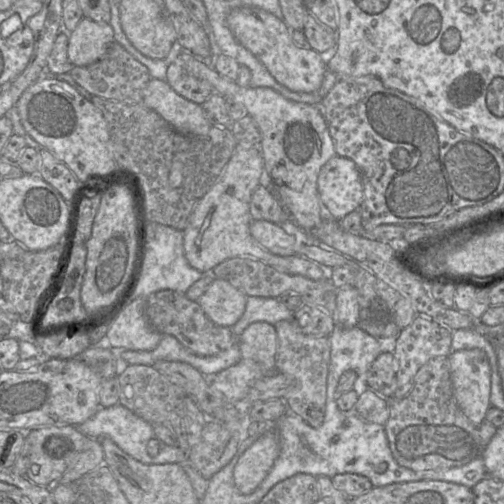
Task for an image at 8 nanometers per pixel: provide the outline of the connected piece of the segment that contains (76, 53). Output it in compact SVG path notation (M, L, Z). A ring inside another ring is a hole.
M83 18L73 31L64 30L68 40L68 59L74 66L87 66L103 57L112 42L114 30L109 23Z

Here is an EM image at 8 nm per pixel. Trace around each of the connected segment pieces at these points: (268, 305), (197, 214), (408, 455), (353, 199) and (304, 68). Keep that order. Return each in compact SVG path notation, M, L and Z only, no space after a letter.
M247 296L245 311L231 330L238 338L249 325L255 322L275 325L282 320L291 321L293 314L294 311L289 310L279 298Z
M261 144L239 146L225 166L221 176L208 193L194 207L184 235L185 257L189 264L202 273L210 273L223 261L236 257L253 258L275 268L279 272L301 275L311 280L329 279L333 268L322 266L304 256L279 256L271 253L256 241L250 233L252 217L250 202L260 185L271 188L272 180L265 175Z
M436 357L419 369L411 391L400 400L390 401L389 418L383 426L394 459L400 466L413 471L460 467L480 456L484 448L478 426L457 405L448 357Z
M335 155L321 168L317 188L326 217L337 221L358 210L364 192L355 162Z
M240 7L233 9L226 21L235 39L259 59L278 83L303 93L312 93L321 87L327 65L317 51L294 44L291 30L295 29L289 28L283 20L260 8Z

